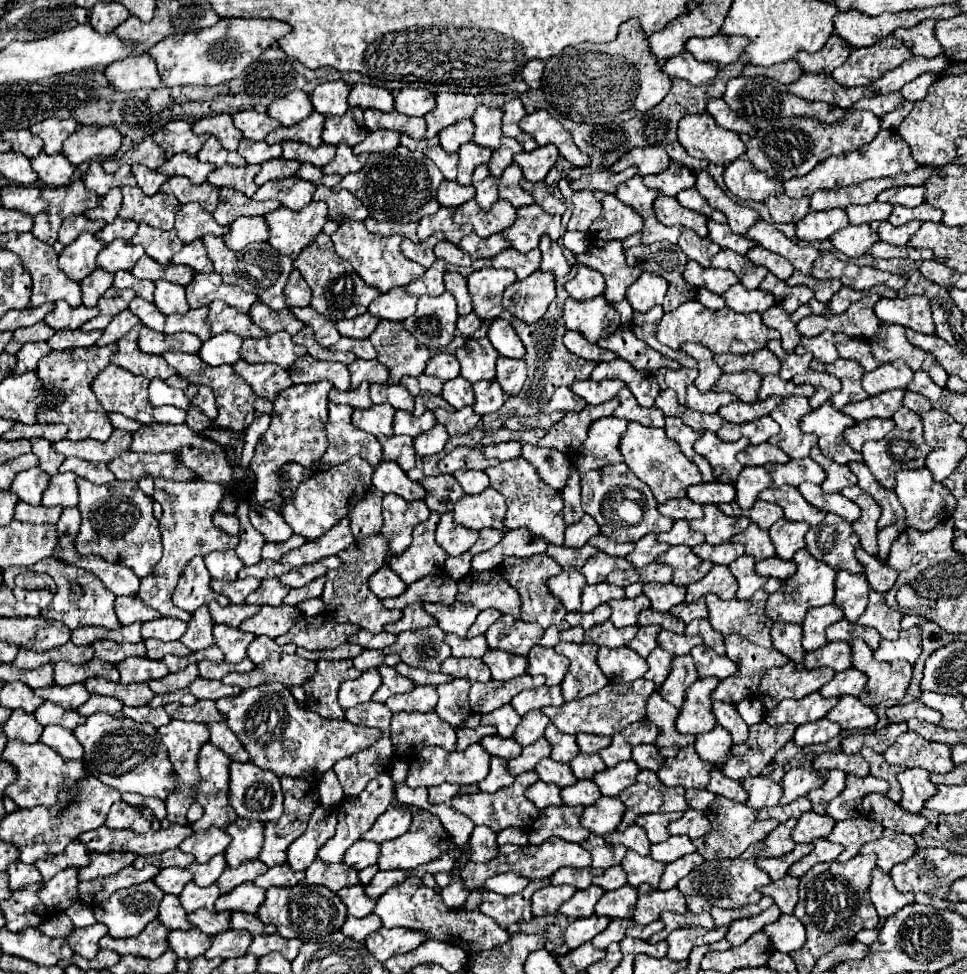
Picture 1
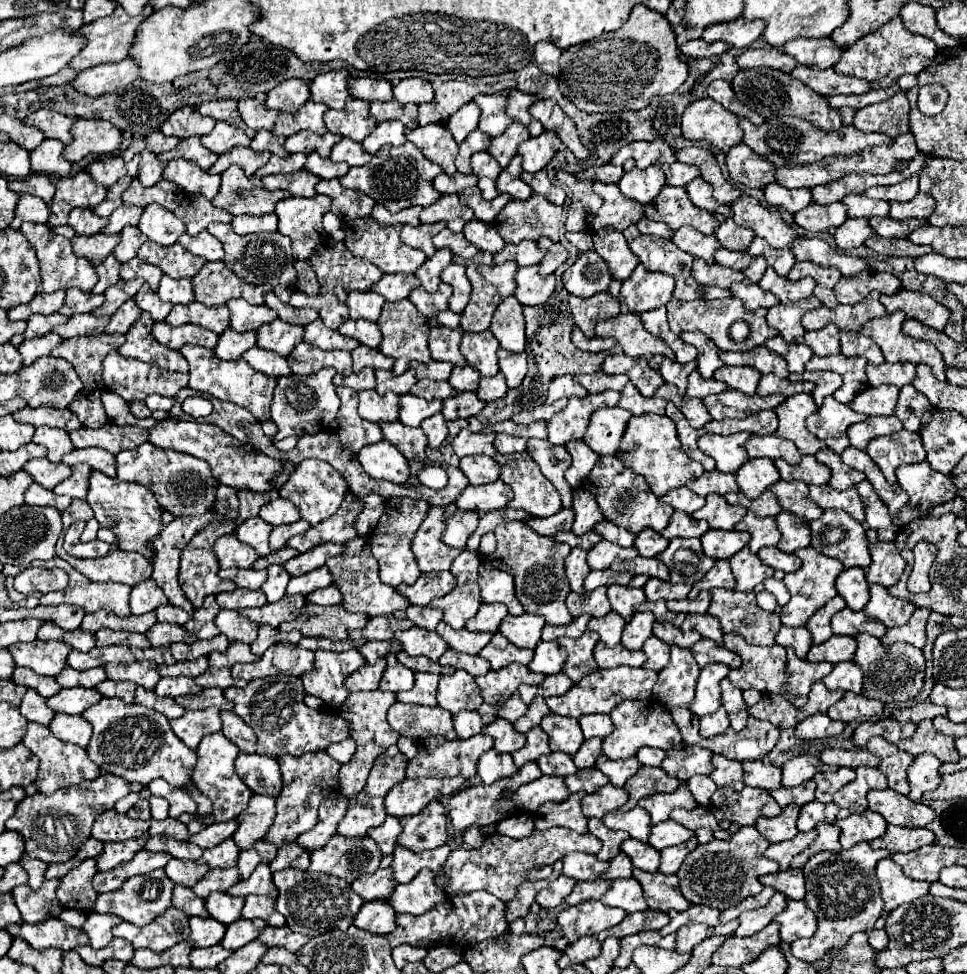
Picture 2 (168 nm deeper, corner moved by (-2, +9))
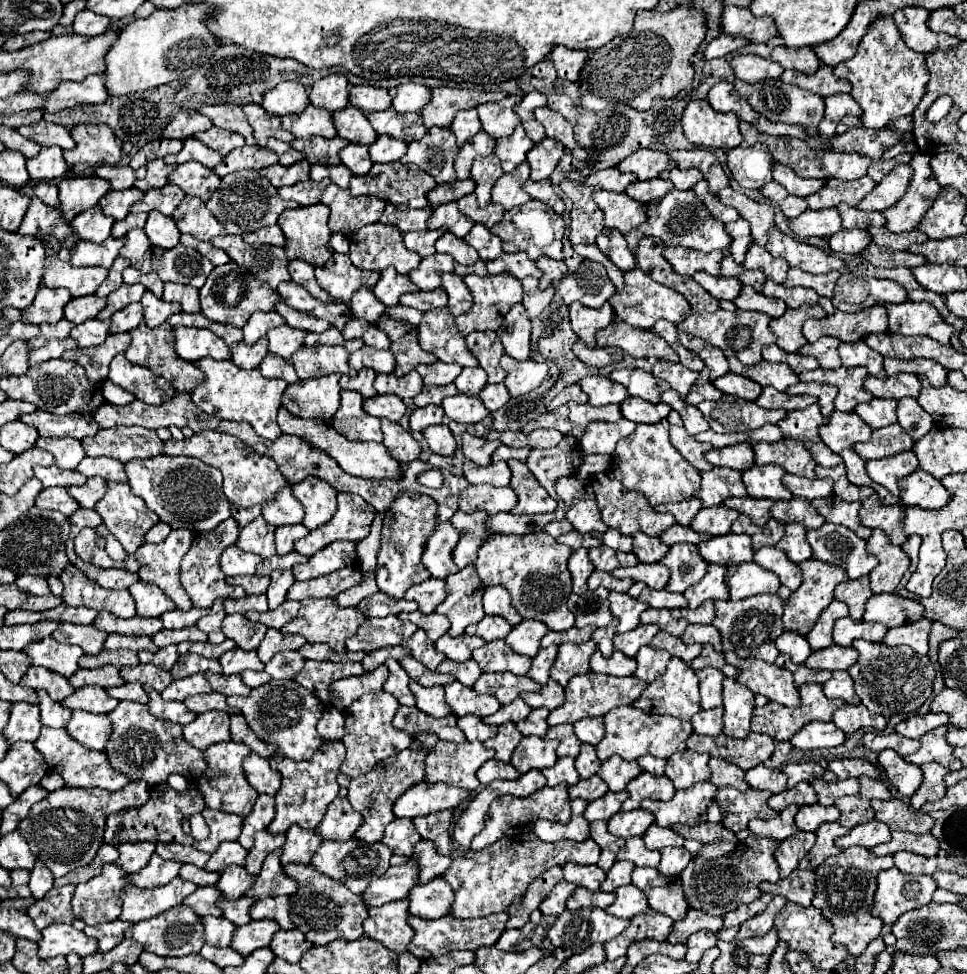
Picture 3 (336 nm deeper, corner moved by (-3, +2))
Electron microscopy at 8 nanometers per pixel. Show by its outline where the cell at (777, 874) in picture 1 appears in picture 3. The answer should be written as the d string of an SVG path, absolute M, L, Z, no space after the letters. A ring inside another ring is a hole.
M801 830L779 844L779 848L775 850L775 860L779 864L781 878L787 878L797 868L799 860L805 858L805 854L813 848L813 844L815 844L815 834Z

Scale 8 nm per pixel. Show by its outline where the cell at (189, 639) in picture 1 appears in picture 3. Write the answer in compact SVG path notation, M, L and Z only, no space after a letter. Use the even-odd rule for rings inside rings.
M217 598L211 606L211 612L207 616L203 616L197 622L197 628L203 630L209 636L211 644L221 644L225 640L225 634L221 632L221 622L225 618L225 610L223 610L223 598Z

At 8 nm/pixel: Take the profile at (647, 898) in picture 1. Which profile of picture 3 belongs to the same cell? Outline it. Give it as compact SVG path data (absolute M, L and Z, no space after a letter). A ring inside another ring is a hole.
M635 868L633 884L647 896L647 904L655 912L661 912L673 920L685 918L689 904L679 876L663 876L657 868Z

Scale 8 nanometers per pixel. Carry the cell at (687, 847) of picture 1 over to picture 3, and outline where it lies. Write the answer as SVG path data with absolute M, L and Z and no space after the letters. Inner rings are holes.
M651 824L651 828L643 834L645 846L649 850L661 850L665 846L683 846L683 838L675 834L671 828L663 828L657 824Z

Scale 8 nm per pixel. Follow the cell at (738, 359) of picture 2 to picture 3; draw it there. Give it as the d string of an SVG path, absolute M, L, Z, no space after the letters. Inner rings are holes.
M735 356L729 358L729 368L735 374L747 376L751 380L755 380L761 386L773 386L779 392L785 392L789 386L799 382L799 376L787 366L787 364L771 364L767 360L761 360L755 366L743 366Z

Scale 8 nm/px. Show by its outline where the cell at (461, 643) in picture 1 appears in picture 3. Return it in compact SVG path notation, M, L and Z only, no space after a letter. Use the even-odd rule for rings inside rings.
M449 634L441 636L437 642L435 642L435 648L439 652L443 652L449 660L455 660L455 662L465 662L471 658L471 652L479 646L483 646L485 640L479 638L479 636L469 636L469 634L461 634L457 638L451 638Z

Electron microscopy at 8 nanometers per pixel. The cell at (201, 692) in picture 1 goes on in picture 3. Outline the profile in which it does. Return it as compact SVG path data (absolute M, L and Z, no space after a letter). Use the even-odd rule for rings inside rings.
M207 672L207 680L211 682L213 690L223 694L223 696L233 696L233 694L239 694L239 696L247 696L251 690L245 686L245 682L241 680L239 674L235 676L223 676L223 674L215 674L215 672Z

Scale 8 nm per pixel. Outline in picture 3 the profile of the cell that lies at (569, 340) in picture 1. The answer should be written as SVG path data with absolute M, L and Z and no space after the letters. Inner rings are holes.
M575 342L573 354L587 366L593 368L603 368L607 364L615 364L623 360L623 350L619 348L587 348L583 342Z

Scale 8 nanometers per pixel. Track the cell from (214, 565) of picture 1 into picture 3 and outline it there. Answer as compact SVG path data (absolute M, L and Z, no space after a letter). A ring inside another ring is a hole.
M229 546L221 554L221 570L225 576L237 576L237 574L255 574L257 564L261 558L251 552L243 552L237 546Z

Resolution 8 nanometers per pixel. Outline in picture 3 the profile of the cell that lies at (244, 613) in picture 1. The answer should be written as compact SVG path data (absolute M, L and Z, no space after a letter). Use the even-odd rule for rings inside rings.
M257 594L257 596L245 596L241 600L225 600L225 612L227 614L235 614L235 612L245 614L247 610L267 612L267 596Z

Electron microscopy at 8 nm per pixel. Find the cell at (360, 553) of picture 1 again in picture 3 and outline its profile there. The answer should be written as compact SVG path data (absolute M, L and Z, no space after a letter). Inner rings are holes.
M383 592L373 594L369 598L365 598L359 606L357 606L365 616L377 616L377 618L385 618L389 614L399 614L399 612L413 612L417 610L415 602L409 600L395 600Z

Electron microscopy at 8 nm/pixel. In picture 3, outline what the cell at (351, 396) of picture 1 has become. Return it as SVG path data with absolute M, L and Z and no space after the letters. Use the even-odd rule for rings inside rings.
M363 368L363 370L357 372L355 378L347 376L345 382L343 382L343 388L359 392L363 398L371 398L371 396L377 394L375 388L373 388L373 380L375 380L375 372L369 370L369 368Z

